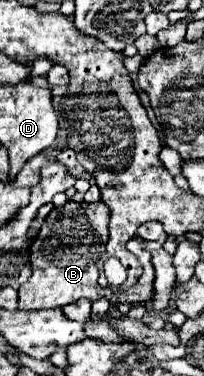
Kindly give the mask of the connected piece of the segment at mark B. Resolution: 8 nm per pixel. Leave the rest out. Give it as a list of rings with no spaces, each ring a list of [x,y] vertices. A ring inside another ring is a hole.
[[[67,201],[63,207],[55,207],[49,217],[45,219],[37,239],[29,247],[29,263],[31,263],[31,277],[19,287],[19,309],[51,309],[51,307],[65,307],[79,299],[107,299],[111,305],[117,303],[137,303],[149,301],[153,289],[153,265],[151,255],[147,253],[145,259],[145,273],[137,281],[135,287],[127,289],[125,293],[117,293],[105,289],[97,283],[97,257],[105,251],[109,239],[109,209],[99,203],[75,203]]]

